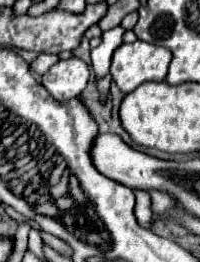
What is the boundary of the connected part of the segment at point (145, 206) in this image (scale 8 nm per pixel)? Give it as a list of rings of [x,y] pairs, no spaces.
[[[133,190],[133,194],[135,194],[135,200],[137,200],[137,204],[135,204],[135,216],[137,216],[137,222],[141,224],[141,226],[145,226],[145,228],[151,228],[151,198],[149,198],[149,192],[145,192],[145,190]]]

